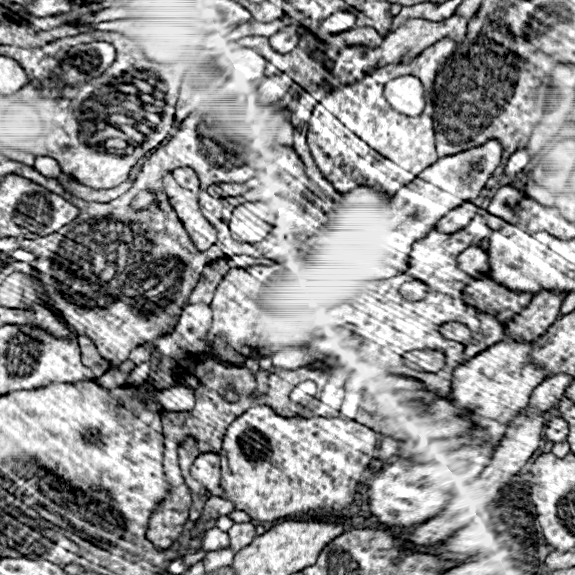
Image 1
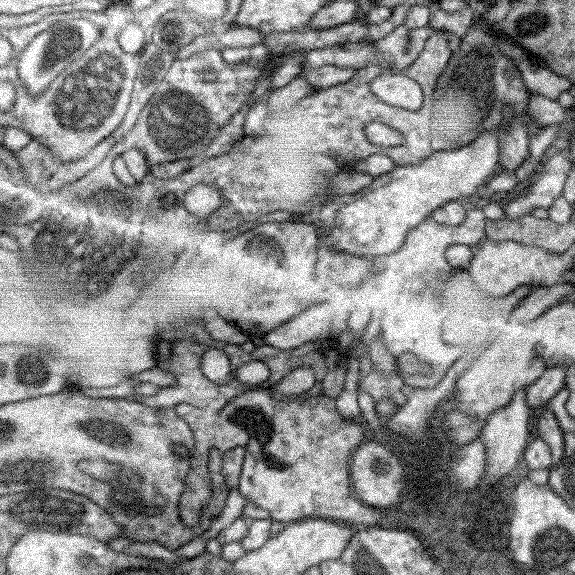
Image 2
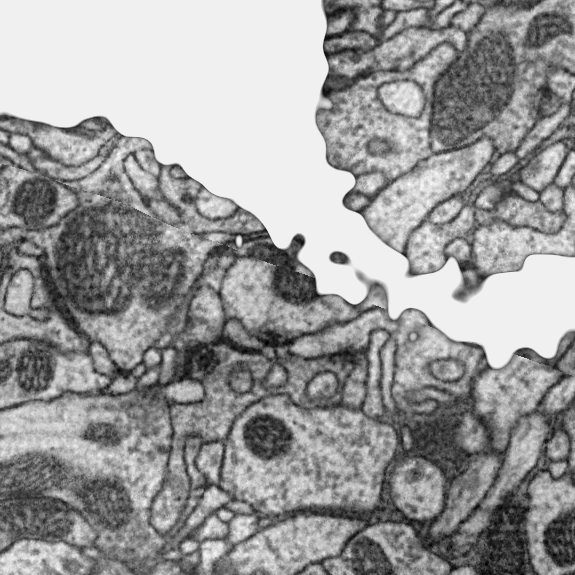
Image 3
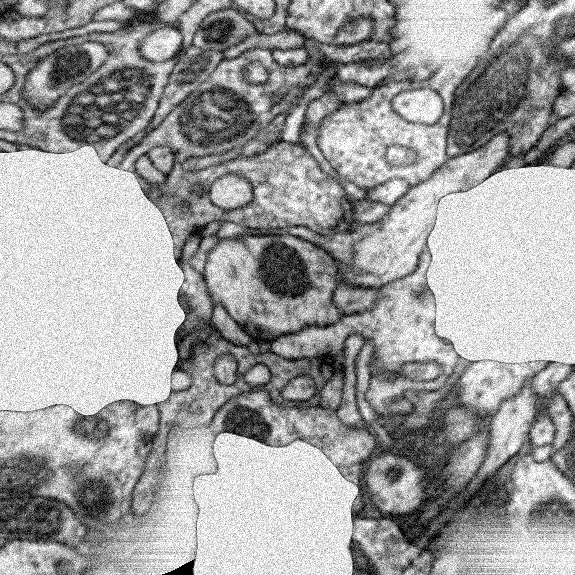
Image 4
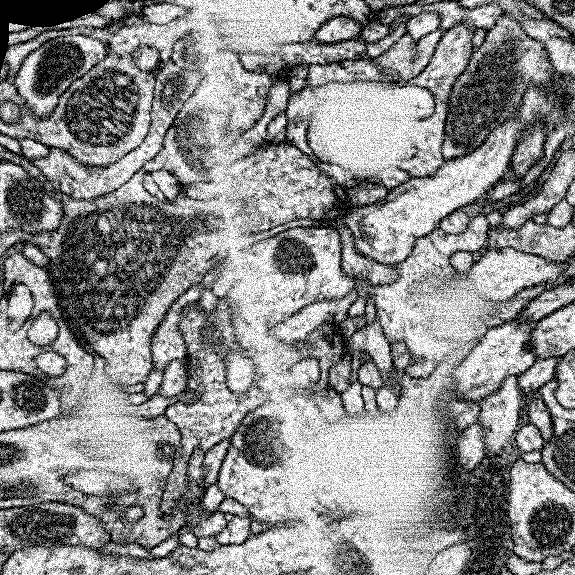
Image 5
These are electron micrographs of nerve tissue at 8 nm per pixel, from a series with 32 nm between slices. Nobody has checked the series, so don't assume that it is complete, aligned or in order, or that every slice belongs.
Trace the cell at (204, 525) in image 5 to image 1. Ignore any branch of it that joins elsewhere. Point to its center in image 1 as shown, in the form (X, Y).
(215, 540)

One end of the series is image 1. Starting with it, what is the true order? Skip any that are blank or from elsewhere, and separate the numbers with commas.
1, 3, 4, 2, 5

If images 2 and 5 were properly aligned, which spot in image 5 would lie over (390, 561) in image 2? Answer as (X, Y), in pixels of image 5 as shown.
(368, 547)

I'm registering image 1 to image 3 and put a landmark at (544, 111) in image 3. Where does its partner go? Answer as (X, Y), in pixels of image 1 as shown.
(549, 104)

